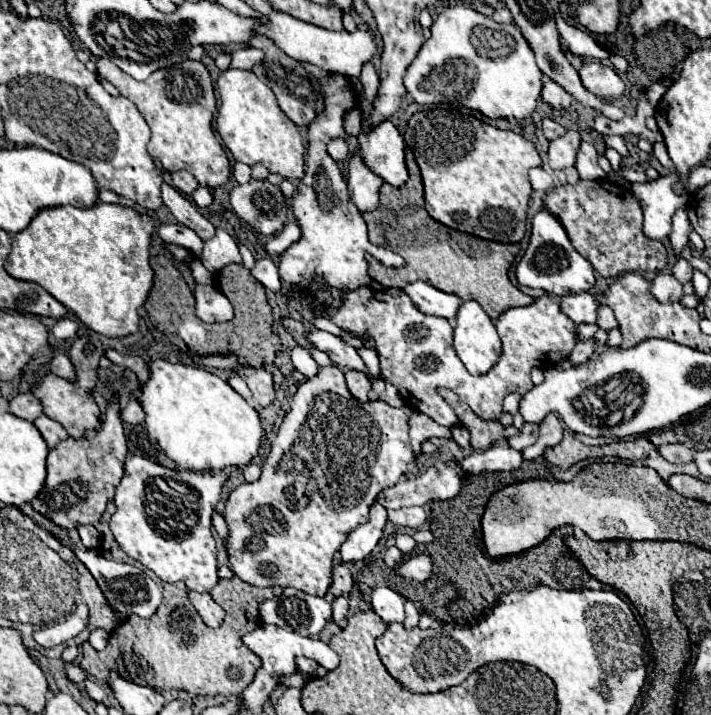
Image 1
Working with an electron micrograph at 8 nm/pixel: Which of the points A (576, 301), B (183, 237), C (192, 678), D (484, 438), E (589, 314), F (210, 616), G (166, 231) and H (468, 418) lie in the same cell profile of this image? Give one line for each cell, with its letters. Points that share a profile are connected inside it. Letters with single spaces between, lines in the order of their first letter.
A E
B G
C
D H
F

